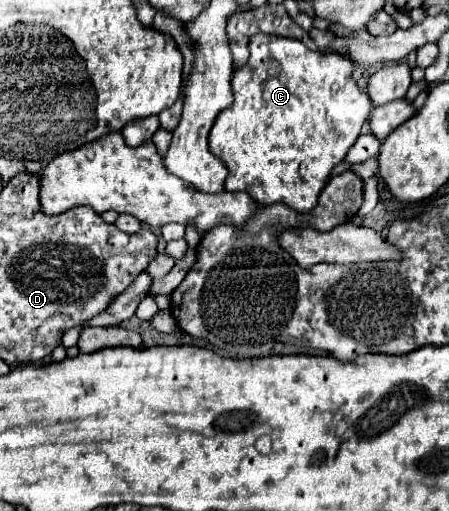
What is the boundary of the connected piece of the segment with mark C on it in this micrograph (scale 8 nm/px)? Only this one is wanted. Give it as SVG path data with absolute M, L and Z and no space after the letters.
M256 34L256 36L250 38L250 60L248 60L248 64L242 66L232 76L232 90L234 90L234 102L232 102L232 106L224 108L218 114L218 118L216 118L216 122L214 122L212 130L210 130L210 138L208 138L210 152L216 158L220 158L224 162L224 166L228 168L228 178L226 178L226 184L224 184L226 192L248 192L262 206L282 202L282 204L290 206L296 212L308 212L308 210L316 208L320 190L328 182L328 176L330 176L332 168L336 164L340 164L344 160L344 156L348 154L348 150L354 146L356 138L362 132L362 126L368 120L370 110L372 110L372 100L352 80L352 64L346 58L342 58L340 54L314 52L314 50L306 48L300 40L294 40L294 38L284 38L284 36L274 36L274 34Z

